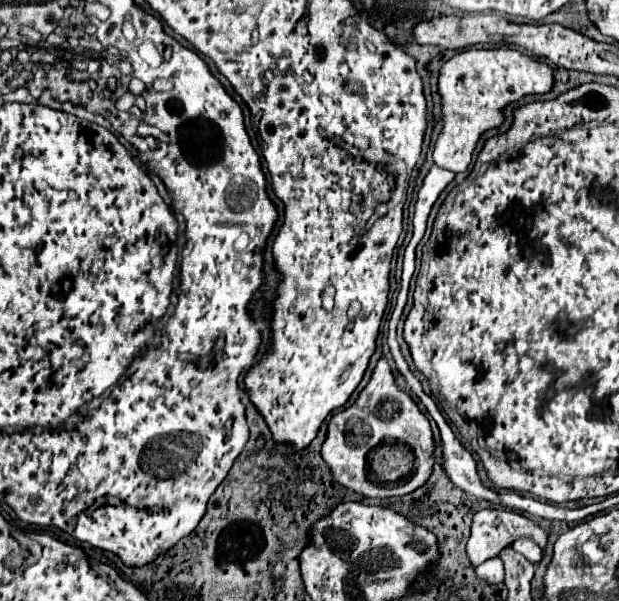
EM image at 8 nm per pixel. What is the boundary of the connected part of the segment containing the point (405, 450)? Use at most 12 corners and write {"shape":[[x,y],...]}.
{"shape":[[385,357],[321,457],[363,497],[421,487],[433,433]]}

